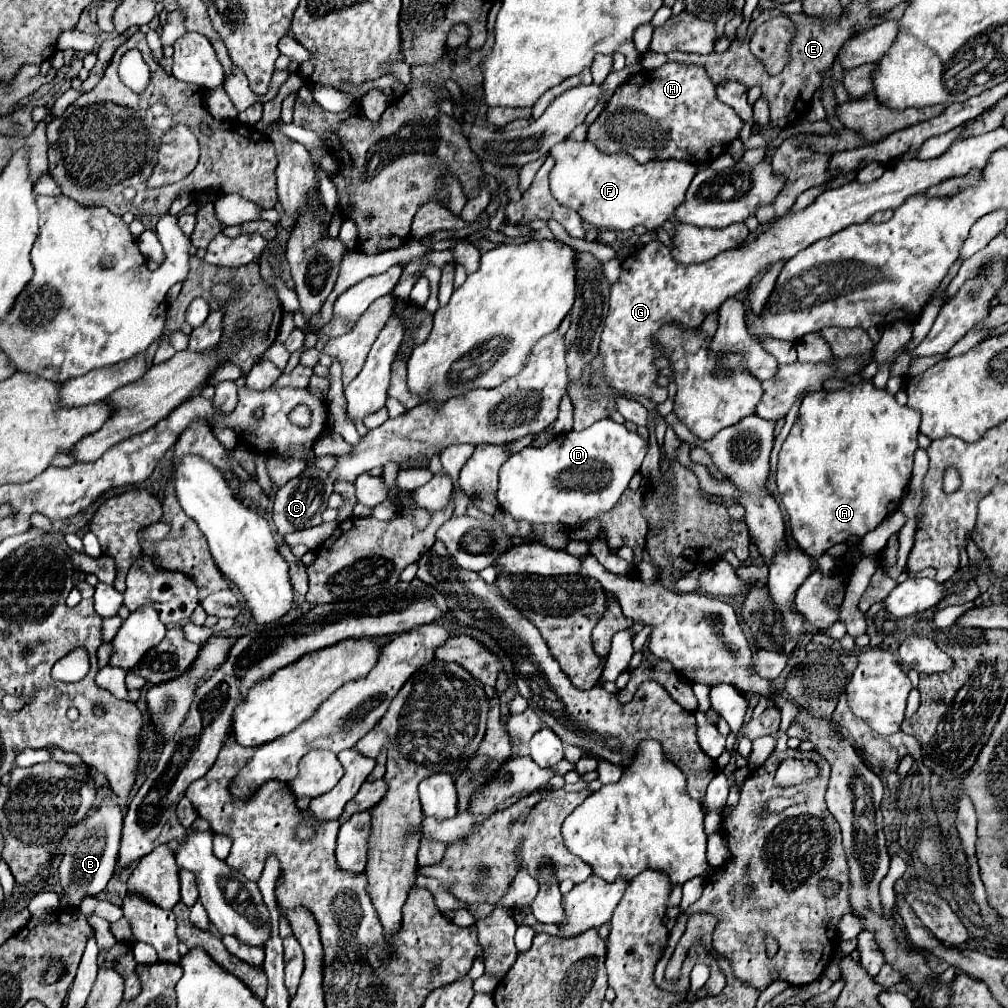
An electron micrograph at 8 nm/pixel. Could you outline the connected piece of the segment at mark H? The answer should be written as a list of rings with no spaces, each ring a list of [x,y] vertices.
[[[671,63],[663,69],[637,73],[616,89],[589,127],[587,141],[601,153],[613,155],[625,151],[639,163],[677,159],[699,167],[723,155],[741,129],[743,121],[731,107],[717,99],[715,85],[709,81],[705,69]]]

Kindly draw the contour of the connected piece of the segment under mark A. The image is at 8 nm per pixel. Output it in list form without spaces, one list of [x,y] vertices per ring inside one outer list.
[[[871,381],[839,391],[821,389],[803,399],[797,421],[779,451],[777,489],[789,515],[791,535],[807,555],[821,557],[835,543],[843,543],[853,535],[863,537],[881,525],[893,505],[899,505],[913,469],[919,419],[917,409],[901,407],[893,395],[885,389],[875,389]]]

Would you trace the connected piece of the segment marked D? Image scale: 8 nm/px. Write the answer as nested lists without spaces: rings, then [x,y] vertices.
[[[601,419],[583,431],[569,431],[555,437],[545,447],[525,447],[523,451],[511,455],[499,469],[499,507],[509,511],[517,521],[529,521],[531,525],[555,523],[567,529],[575,529],[599,515],[611,511],[625,487],[629,485],[635,471],[639,471],[649,449],[649,441],[635,431],[627,431],[625,425],[613,419]]]

